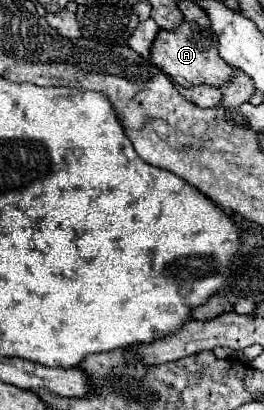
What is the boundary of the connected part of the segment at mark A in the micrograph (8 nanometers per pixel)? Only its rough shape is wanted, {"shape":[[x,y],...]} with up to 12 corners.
{"shape":[[161,29],[151,61],[181,87],[233,75],[211,29]]}

